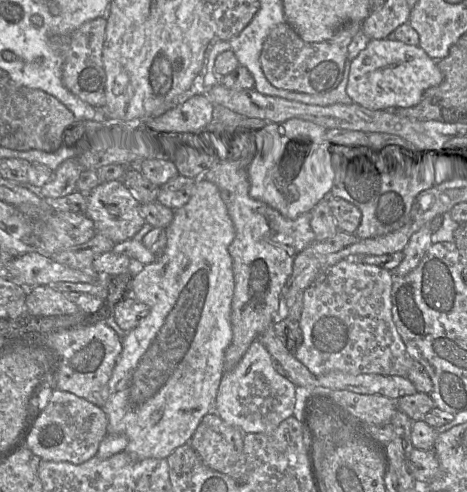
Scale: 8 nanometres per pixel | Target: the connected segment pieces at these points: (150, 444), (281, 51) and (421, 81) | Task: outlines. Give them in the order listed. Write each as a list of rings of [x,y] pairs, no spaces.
[[[197,179],[194,183],[193,192],[189,201],[184,206],[174,211],[173,220],[170,225],[166,227],[165,231],[167,241],[161,257],[150,264],[146,264],[144,268],[133,277],[130,296],[146,304],[150,311],[146,317],[140,320],[135,328],[126,332],[125,336],[121,339],[122,351],[109,379],[109,395],[106,403],[102,407],[102,410],[108,418],[107,433],[125,435],[128,439],[128,445],[124,451],[134,460],[167,458],[177,447],[189,443],[201,419],[208,412],[214,411],[215,398],[221,378],[224,374],[225,351],[230,345],[233,337],[231,305],[235,284],[233,261],[228,248],[235,238],[236,232],[217,186],[210,181]]]
[[[287,22],[280,23],[270,31],[263,43],[261,68],[268,81],[277,88],[312,95],[328,93],[341,83],[349,44],[361,28],[362,23],[349,22],[339,28],[331,39],[307,43]]]
[[[385,39],[370,40],[367,47],[352,60],[350,67],[347,94],[354,103],[369,110],[396,110],[418,105],[424,92],[438,86],[444,80],[444,75],[437,62],[418,45],[412,46],[400,41]]]

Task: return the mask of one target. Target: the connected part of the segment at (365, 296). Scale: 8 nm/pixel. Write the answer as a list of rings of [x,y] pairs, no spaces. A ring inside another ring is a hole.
[[[348,256],[329,267],[304,290],[299,320],[303,340],[295,357],[316,377],[331,371],[407,377],[415,360],[410,357],[392,318],[392,271],[362,263],[360,256]]]

